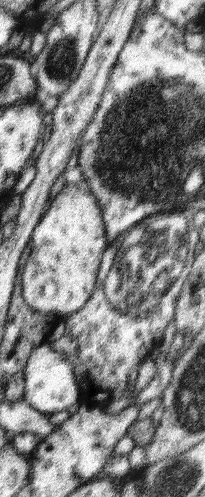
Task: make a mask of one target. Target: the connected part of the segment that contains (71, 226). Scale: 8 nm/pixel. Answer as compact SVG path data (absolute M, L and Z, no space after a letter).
M62 180L31 235L32 252L22 274L22 297L26 305L45 314L57 313L64 317L80 311L94 291L104 251L110 245L106 230L95 195L83 193L76 184Z

